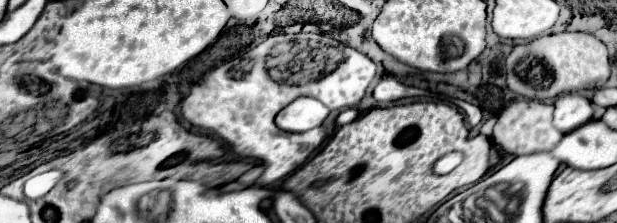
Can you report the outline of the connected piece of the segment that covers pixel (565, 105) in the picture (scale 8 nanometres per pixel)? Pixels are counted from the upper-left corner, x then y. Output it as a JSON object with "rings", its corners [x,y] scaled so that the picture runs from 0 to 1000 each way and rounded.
{"rings":[[[921,417],[898,453],[898,570],[908,596],[924,596],[959,534],[956,453],[943,426]]]}

